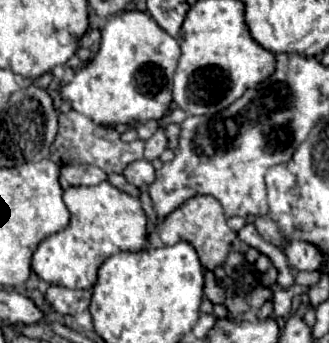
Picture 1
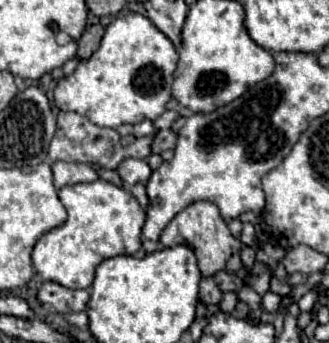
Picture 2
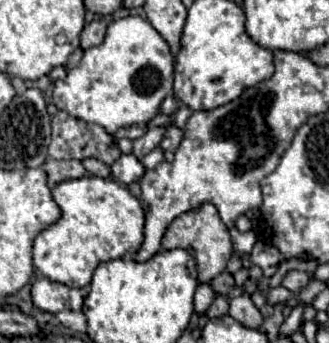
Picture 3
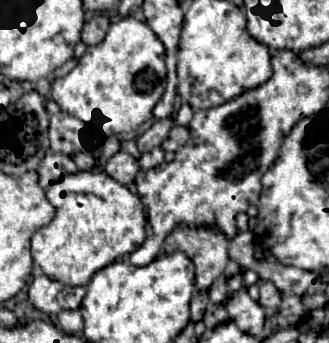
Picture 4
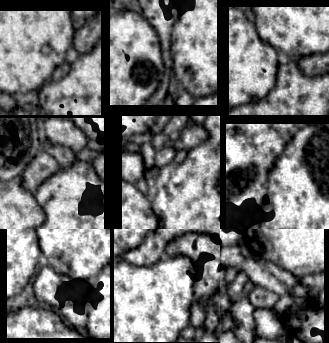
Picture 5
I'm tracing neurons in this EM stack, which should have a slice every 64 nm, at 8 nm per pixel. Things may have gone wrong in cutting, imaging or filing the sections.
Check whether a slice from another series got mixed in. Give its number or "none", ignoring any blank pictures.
none

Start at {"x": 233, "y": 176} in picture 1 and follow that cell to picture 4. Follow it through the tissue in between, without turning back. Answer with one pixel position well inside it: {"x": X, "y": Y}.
{"x": 218, "y": 174}

